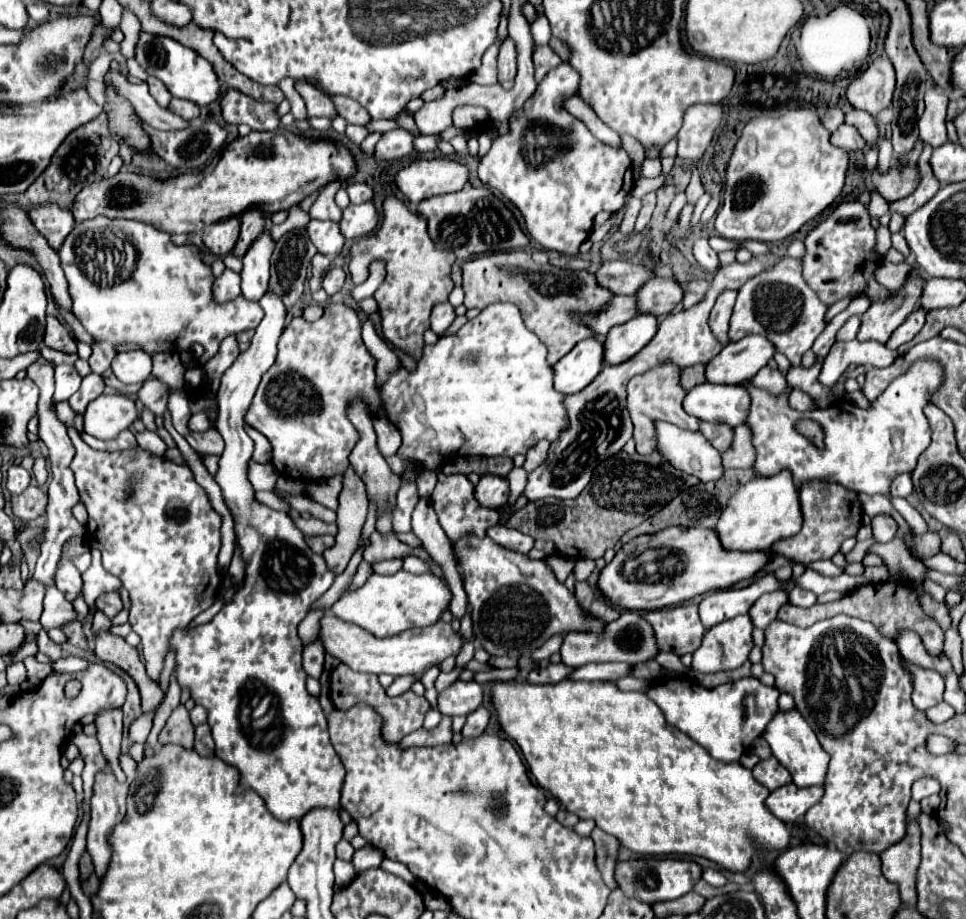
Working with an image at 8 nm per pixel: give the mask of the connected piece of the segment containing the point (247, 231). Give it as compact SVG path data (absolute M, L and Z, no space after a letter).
M252 208L252 210L246 210L242 216L242 230L240 230L240 238L236 242L236 248L234 248L234 256L242 256L248 246L256 240L256 236L264 230L266 226L266 220L264 220L264 214L260 214L260 210Z

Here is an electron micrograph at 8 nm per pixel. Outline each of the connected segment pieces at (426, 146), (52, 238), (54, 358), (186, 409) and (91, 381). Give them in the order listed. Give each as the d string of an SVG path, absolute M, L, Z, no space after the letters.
M420 136L414 142L416 152L434 152L436 150L436 138L434 136Z
M44 204L32 210L30 218L36 224L36 228L40 230L40 234L48 238L48 244L56 252L60 250L60 242L64 242L64 238L72 232L72 226L74 226L72 212L60 210L56 204Z
M42 346L42 356L52 362L52 364L74 364L78 360L78 354L64 354L64 352L58 352L58 350L52 350L48 346Z
M172 388L170 390L170 402L168 402L168 410L170 410L170 414L172 414L172 424L174 424L174 428L182 434L182 436L186 436L186 434L190 434L190 430L188 430L188 418L190 418L190 406L188 406L190 402L188 402L188 394L184 392L184 390L180 390L180 388Z
M88 374L88 376L82 380L80 390L78 390L68 402L70 402L70 406L74 408L74 412L82 414L82 412L84 412L84 406L88 406L88 402L96 400L104 390L106 390L106 384L104 384L102 376L98 376L98 374Z

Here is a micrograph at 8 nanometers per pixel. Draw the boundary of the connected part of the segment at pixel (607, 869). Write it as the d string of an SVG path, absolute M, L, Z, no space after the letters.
M594 828L590 836L592 836L594 846L596 846L596 864L600 866L602 878L610 890L616 890L618 886L614 880L614 866L616 866L616 854L618 854L620 842L614 836L604 834L600 828Z

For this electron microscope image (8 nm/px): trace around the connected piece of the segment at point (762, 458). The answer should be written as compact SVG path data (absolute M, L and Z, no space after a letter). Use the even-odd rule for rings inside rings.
M924 360L912 364L912 368L896 378L886 392L872 404L870 410L862 410L850 400L836 400L826 410L798 412L790 406L788 398L792 388L780 394L772 394L754 386L750 380L744 382L752 398L748 428L752 432L752 444L756 450L754 470L760 478L770 478L782 470L794 476L796 488L800 488L808 478L824 478L824 482L836 482L858 494L888 492L890 482L900 472L912 472L916 458L930 444L930 426L924 416L924 406L930 402L930 394L940 386L942 370L936 362ZM800 418L812 418L822 424L826 432L824 448L818 448L810 438L794 430L794 422Z

